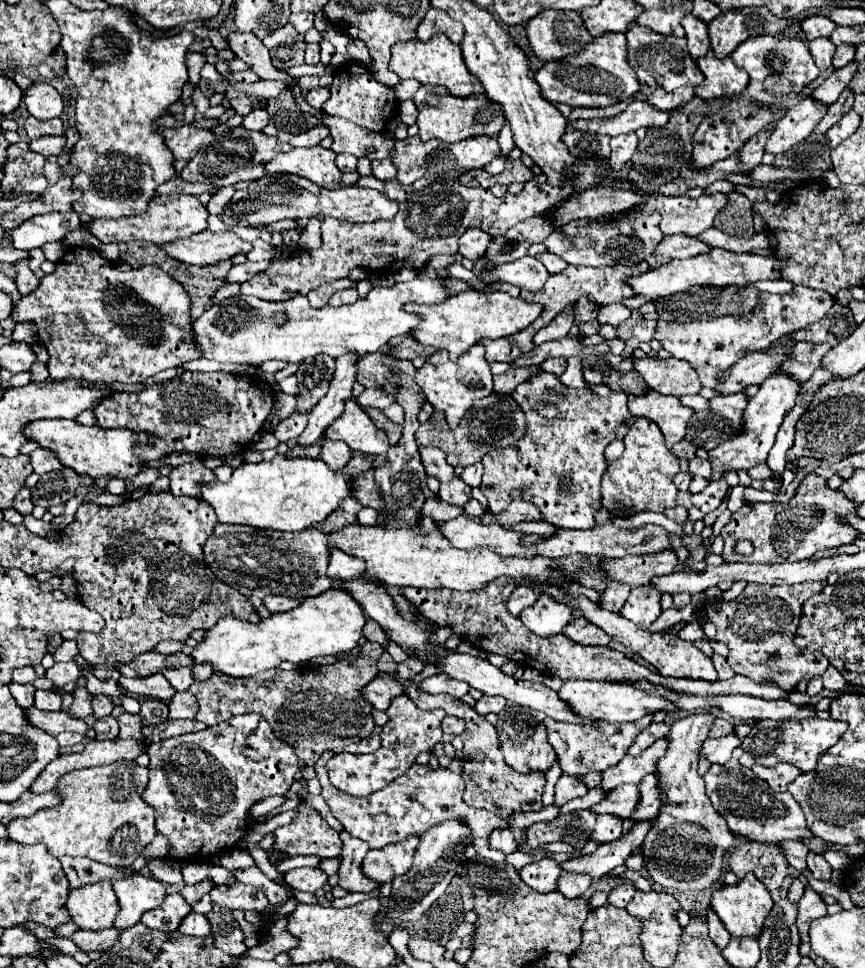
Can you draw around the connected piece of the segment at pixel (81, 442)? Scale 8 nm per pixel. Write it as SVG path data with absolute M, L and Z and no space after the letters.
M41 419L33 421L33 425L25 425L23 435L29 441L37 441L39 447L55 453L65 467L89 477L101 477L109 473L113 477L131 479L135 473L145 469L143 461L133 453L135 445L145 445L149 441L149 435L145 433L131 433L129 429L103 429L99 425L83 427L71 419Z

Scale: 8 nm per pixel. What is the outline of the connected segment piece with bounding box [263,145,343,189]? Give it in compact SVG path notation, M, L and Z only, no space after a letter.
M321 145L279 153L271 161L267 161L263 167L267 175L291 173L291 175L305 177L327 189L337 187L343 175L335 165L335 153Z

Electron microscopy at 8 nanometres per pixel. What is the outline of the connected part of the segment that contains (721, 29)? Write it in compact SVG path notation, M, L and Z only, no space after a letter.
M743 9L729 11L715 17L709 23L709 39L715 57L729 57L745 39L759 35L781 35L785 27L793 25L793 19L777 19L767 9Z

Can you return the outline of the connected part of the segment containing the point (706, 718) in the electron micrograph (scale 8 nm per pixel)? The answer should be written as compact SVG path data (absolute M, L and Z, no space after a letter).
M691 713L691 715L685 715L679 721L675 721L671 725L671 733L667 735L669 747L667 747L665 755L661 757L661 761L657 761L655 775L659 777L659 787L665 797L665 803L661 805L657 817L653 819L645 841L641 843L641 853L645 857L643 861L645 861L645 869L649 873L649 879L659 883L663 889L695 891L695 889L711 887L719 879L719 875L723 871L723 857L733 847L733 841L735 841L735 835L725 825L725 819L713 809L713 805L709 805L709 797L705 795L701 775L697 773L699 749L709 735L713 719L715 717L711 713Z

